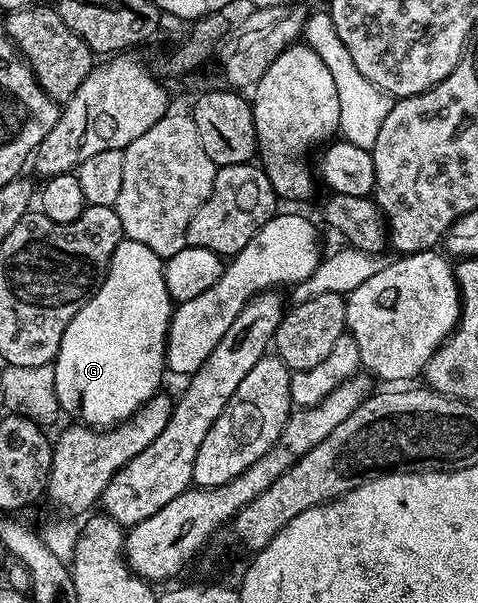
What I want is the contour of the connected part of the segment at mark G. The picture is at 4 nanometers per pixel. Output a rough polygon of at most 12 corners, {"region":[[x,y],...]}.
{"region":[[122,238],[51,364],[94,429],[162,390],[165,265]]}

